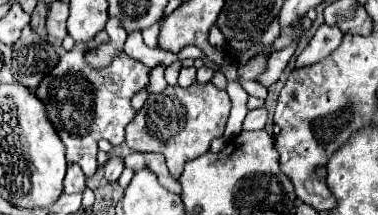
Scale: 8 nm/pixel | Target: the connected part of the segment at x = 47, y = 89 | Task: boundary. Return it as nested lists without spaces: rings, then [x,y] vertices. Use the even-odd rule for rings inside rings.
[[[101,31],[91,45],[77,43],[71,51],[61,53],[59,65],[41,81],[37,87],[37,97],[45,103],[47,115],[59,133],[65,149],[67,161],[81,165],[83,173],[89,177],[97,169],[97,141],[107,139],[113,145],[121,145],[125,139],[125,127],[135,117],[131,107],[131,97],[149,85],[151,69],[141,61],[129,57],[121,51],[111,65],[95,69],[85,61],[85,53],[97,49],[105,43],[107,33]]]

